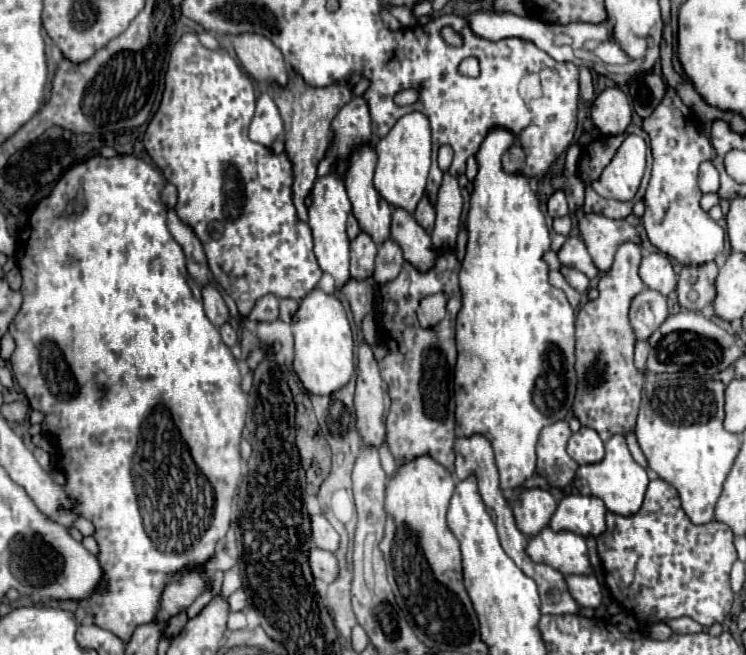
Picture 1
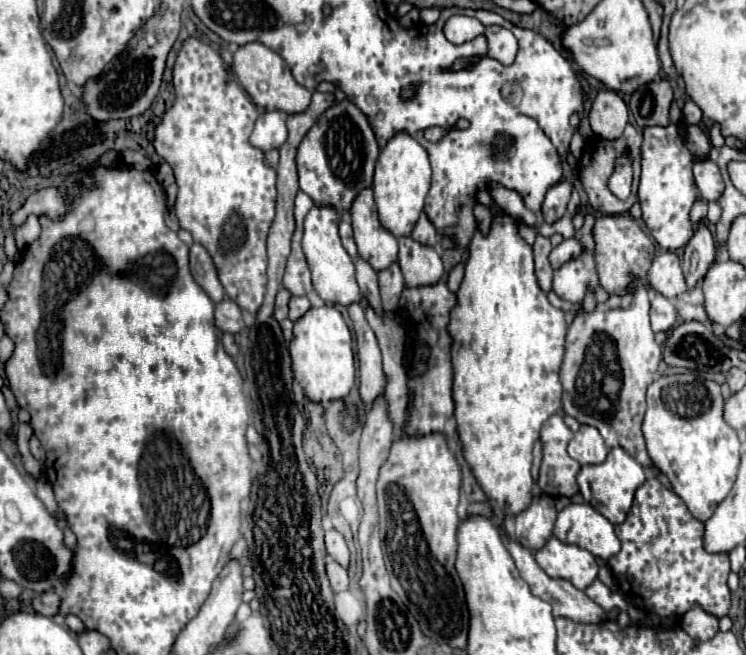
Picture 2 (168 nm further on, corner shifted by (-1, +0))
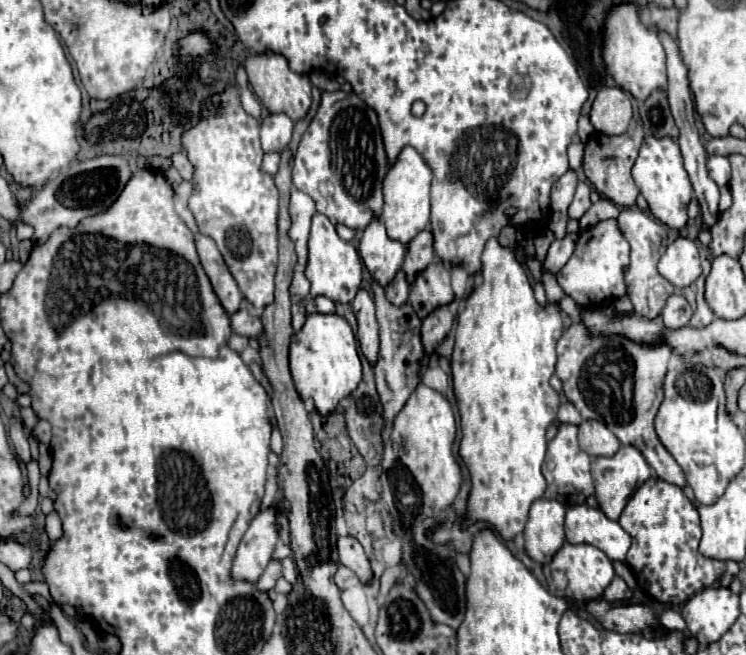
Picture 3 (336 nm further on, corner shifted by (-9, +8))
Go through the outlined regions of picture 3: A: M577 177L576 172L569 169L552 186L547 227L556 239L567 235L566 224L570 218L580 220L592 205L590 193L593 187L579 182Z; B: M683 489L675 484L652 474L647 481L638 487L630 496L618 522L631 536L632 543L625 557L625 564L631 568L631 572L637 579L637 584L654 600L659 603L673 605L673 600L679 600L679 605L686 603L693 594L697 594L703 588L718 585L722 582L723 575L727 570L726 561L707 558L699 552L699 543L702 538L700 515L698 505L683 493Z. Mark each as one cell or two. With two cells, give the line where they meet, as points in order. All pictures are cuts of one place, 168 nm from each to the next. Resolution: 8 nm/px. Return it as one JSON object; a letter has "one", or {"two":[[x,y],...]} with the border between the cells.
{"A":{"two":[[579,182],[567,209],[567,214],[570,217]]},"B":"one"}

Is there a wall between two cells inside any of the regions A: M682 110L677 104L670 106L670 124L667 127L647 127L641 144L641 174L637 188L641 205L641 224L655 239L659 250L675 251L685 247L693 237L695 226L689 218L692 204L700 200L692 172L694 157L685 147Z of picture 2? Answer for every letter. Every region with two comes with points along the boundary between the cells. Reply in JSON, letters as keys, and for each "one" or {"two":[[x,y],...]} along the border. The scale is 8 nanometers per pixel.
{"A":"one"}

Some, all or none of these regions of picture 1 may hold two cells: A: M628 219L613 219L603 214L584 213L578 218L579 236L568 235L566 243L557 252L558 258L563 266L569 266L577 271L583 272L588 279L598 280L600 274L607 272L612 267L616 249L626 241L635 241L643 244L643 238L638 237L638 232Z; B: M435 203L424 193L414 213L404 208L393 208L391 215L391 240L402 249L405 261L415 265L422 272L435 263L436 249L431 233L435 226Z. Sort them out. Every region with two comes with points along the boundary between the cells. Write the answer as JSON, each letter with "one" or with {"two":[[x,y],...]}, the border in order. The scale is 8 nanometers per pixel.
{"A":{"two":[[580,236],[589,255],[600,273]]},"B":{"two":[[413,213],[414,218],[430,233]]}}

